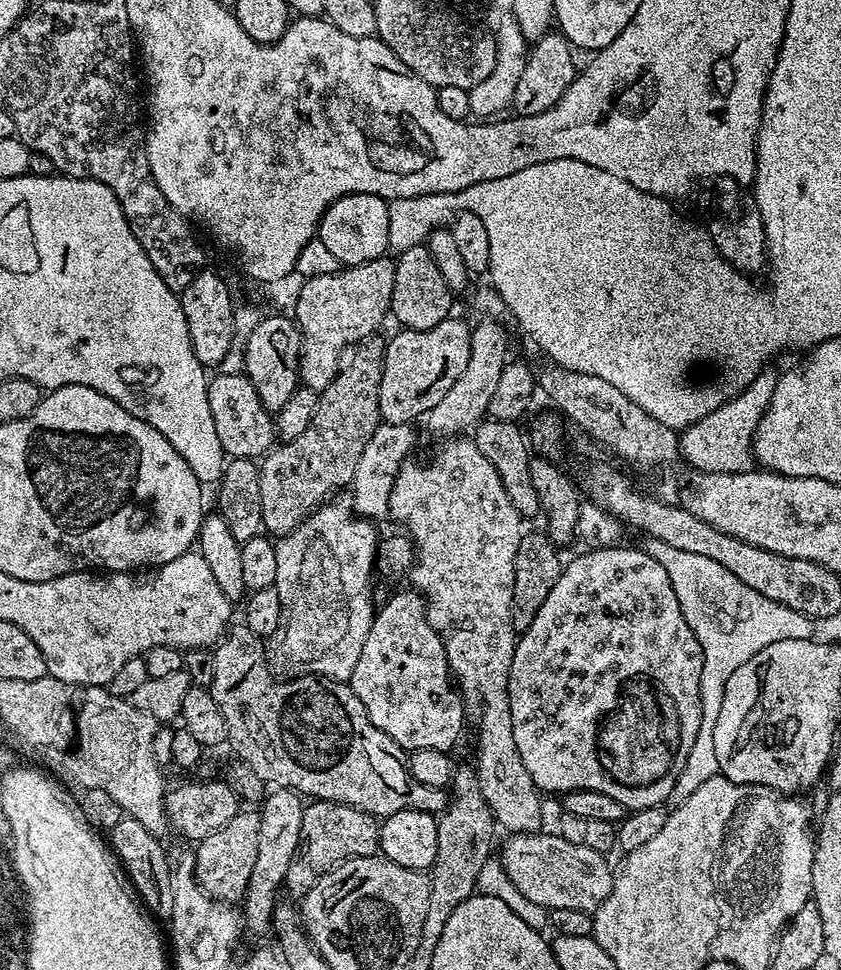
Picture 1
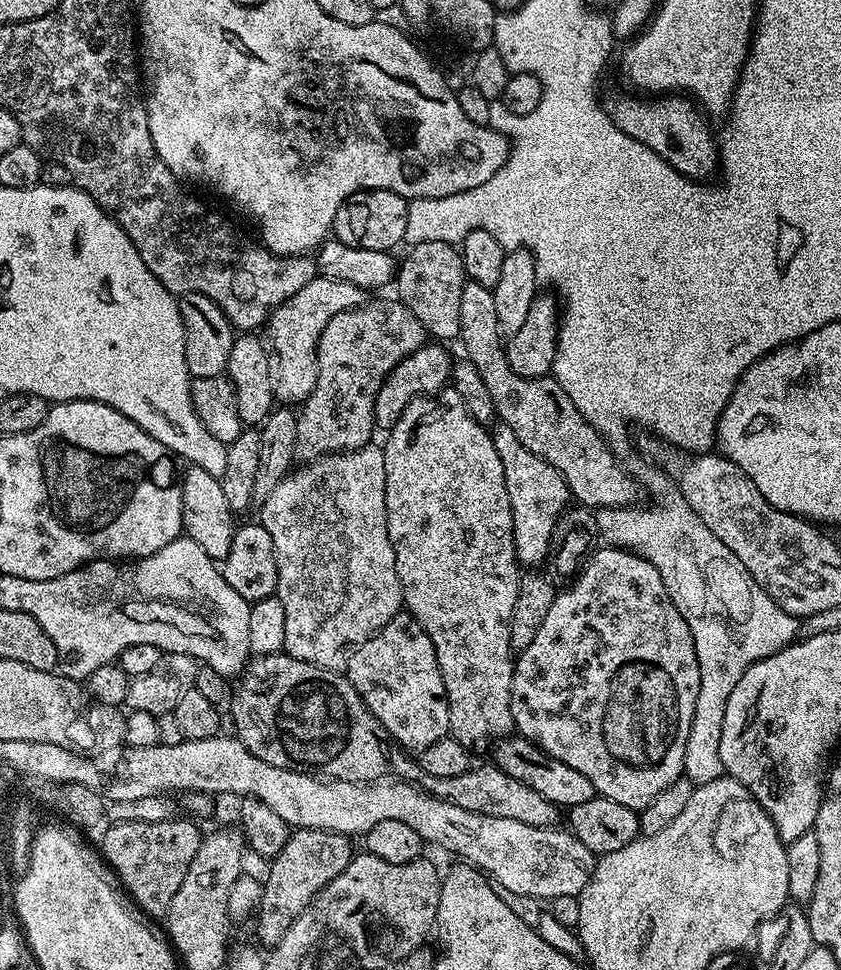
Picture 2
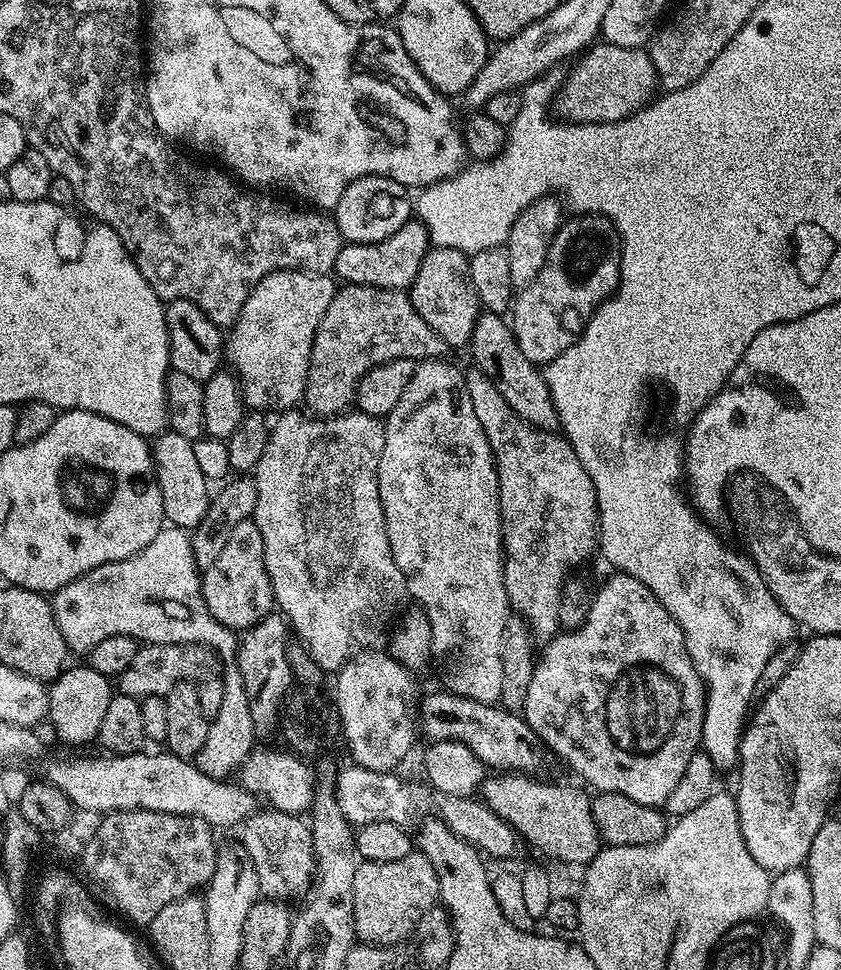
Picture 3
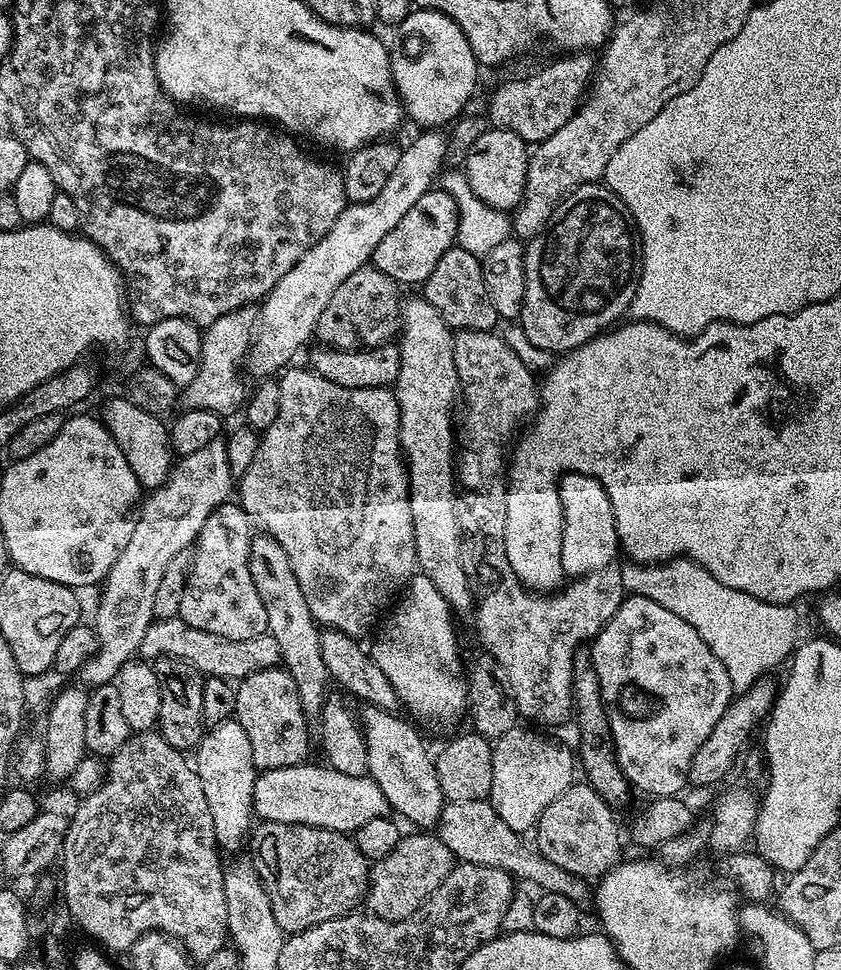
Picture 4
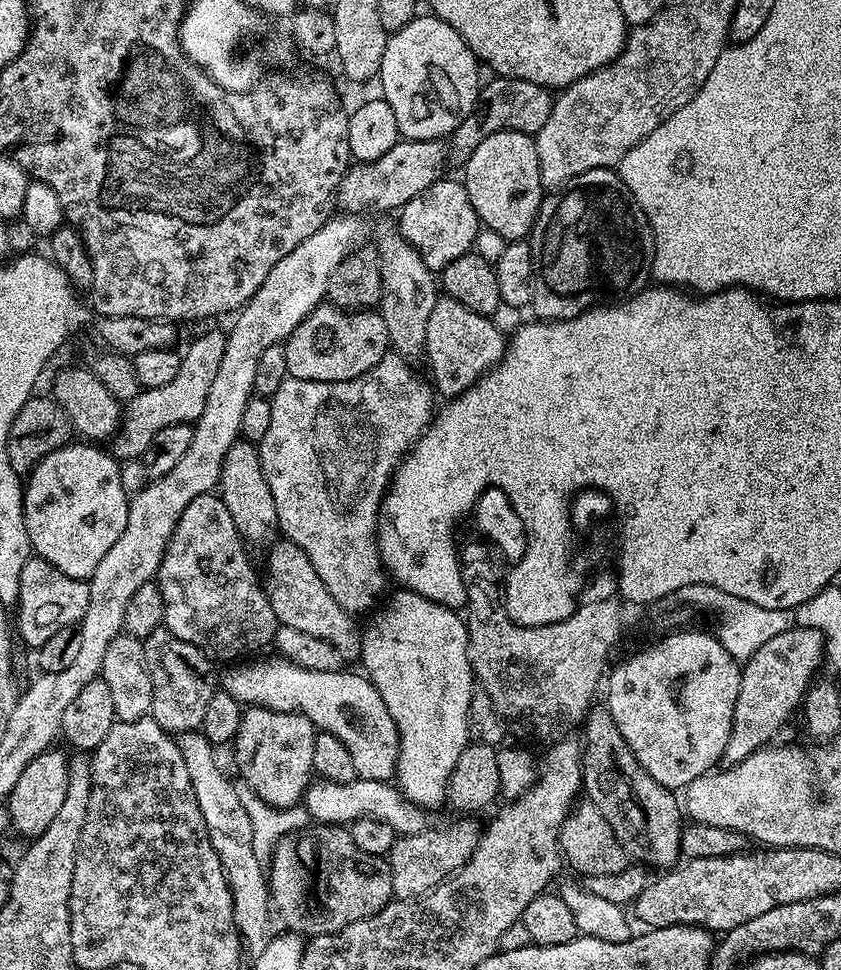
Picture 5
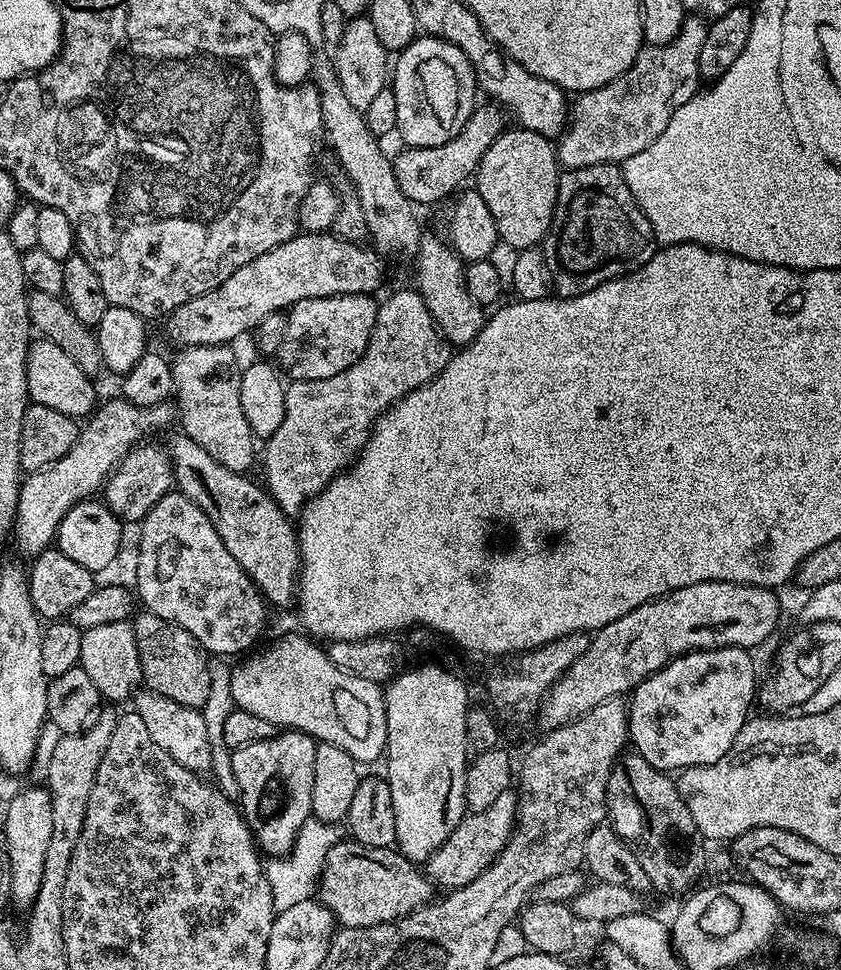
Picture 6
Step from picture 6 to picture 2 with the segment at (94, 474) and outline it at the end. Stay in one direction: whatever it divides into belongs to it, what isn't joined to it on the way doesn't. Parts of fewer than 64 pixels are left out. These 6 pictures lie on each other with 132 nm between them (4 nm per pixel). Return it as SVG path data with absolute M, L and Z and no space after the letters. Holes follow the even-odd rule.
M317 275L316 279L302 286L298 294L294 294L273 310L266 325L266 340L274 357L272 394L281 405L303 405L310 390L314 390L314 382L318 382L316 351L322 338L322 330L326 330L326 322L330 322L334 314L342 314L342 310L354 308L357 304L365 303L365 300L365 289L350 286L350 282L338 282Z

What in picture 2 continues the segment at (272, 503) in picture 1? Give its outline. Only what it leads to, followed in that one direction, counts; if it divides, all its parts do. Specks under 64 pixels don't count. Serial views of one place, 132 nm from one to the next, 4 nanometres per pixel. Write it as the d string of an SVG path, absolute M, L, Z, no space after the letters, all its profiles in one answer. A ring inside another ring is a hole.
M369 299L354 308L342 310L342 314L334 314L334 318L326 322L326 330L322 330L322 338L316 351L318 382L314 382L314 390L310 390L296 418L296 455L301 461L311 462L317 456L352 452L373 439L372 432L377 431L374 398L378 398L382 382L390 374L390 370L394 370L394 366L402 362L402 358L406 358L411 352L417 352L426 342L422 322L418 322L418 318L414 318L412 311L401 304L399 299L391 299Z

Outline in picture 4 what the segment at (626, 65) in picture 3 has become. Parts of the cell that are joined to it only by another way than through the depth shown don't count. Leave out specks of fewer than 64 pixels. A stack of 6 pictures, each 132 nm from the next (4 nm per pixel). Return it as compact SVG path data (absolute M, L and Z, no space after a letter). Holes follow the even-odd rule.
M585 50L565 55L565 60L556 60L540 68L529 80L508 80L500 85L488 100L486 115L489 125L505 128L529 146L540 144L554 130L566 126L568 119L580 107L594 77L597 61L591 51Z

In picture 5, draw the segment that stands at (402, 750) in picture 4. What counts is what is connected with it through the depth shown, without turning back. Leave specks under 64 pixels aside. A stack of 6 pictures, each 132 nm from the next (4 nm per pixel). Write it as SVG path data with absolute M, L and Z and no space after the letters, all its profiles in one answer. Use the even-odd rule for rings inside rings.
M273 657L225 667L221 689L242 706L303 713L319 731L334 734L346 746L359 779L389 781L395 775L399 732L372 681L361 673L306 670L284 657Z

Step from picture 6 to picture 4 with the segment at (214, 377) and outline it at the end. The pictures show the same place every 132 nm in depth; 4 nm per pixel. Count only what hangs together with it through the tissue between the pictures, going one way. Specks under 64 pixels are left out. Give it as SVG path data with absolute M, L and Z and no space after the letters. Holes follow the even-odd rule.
M256 534L252 537L248 565L250 578L254 578L254 590L258 590L258 598L262 598L262 607L266 610L267 631L274 642L278 642L283 667L287 668L298 686L298 698L302 702L304 715L309 718L319 717L329 691L330 677L326 662L322 660L321 629L310 614L310 606L306 602L306 594L302 594L302 586L298 586L298 578L294 578L290 558L286 558L286 550L278 546L273 536Z

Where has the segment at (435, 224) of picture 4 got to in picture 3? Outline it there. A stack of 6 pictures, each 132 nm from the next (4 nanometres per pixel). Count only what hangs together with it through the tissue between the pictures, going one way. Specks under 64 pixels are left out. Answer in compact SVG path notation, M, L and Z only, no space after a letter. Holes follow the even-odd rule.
M413 218L407 220L400 230L394 230L390 238L382 238L382 242L345 243L336 259L334 272L344 284L408 290L411 289L414 278L418 278L418 266L422 266L422 258L426 258L429 247L430 241L426 226Z

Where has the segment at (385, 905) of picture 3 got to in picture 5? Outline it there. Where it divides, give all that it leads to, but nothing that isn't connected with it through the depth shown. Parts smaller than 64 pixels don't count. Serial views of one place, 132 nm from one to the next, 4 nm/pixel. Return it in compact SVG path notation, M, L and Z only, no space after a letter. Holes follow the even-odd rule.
M460 818L457 824L449 828L429 826L425 832L397 838L386 857L388 872L392 875L392 895L397 900L417 900L433 888L444 883L474 854L480 841L481 825L476 825L472 818Z

